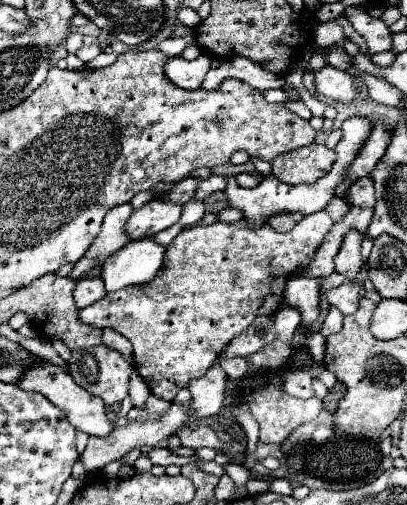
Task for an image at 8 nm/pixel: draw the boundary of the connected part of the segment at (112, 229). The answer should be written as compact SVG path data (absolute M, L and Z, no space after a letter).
M121 204L121 206L115 206L111 212L107 212L99 236L95 238L87 254L73 266L73 270L69 272L69 278L79 280L87 276L93 268L101 266L113 252L117 252L129 242L129 236L125 234L125 224L131 212L133 212L131 204Z

